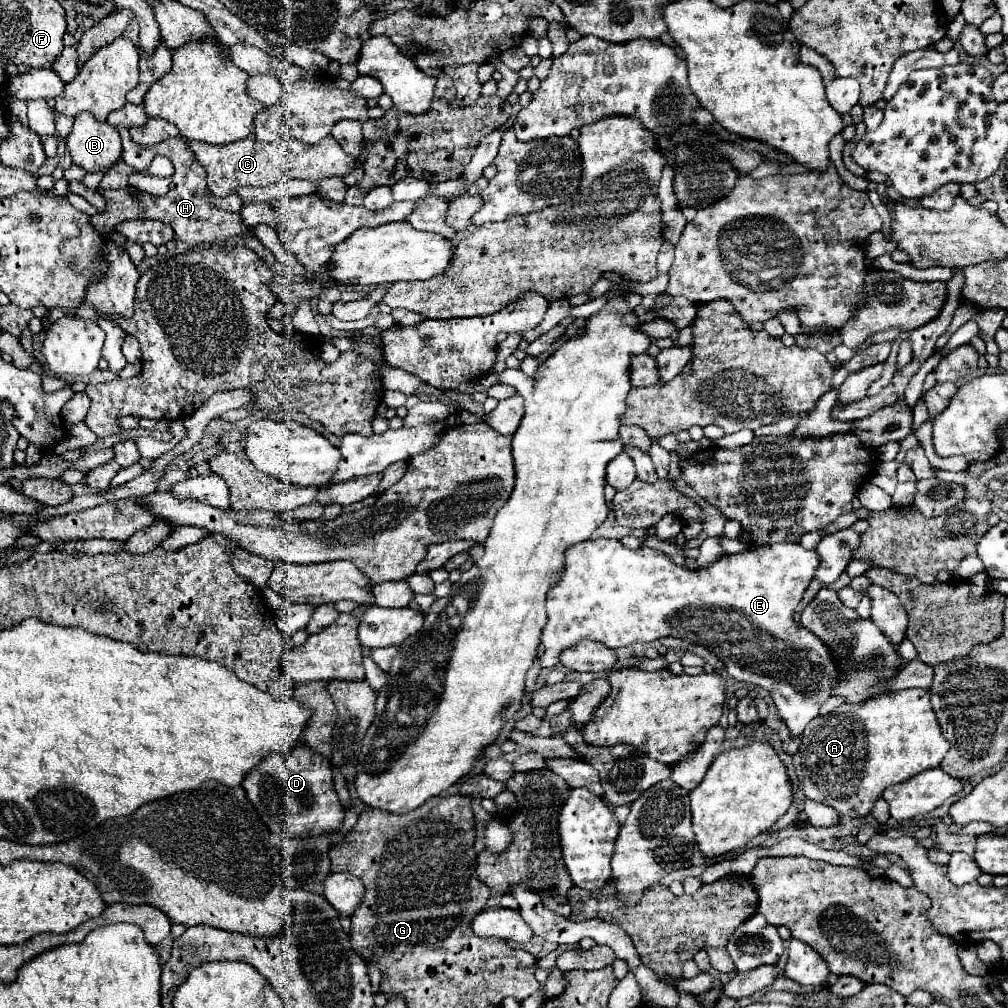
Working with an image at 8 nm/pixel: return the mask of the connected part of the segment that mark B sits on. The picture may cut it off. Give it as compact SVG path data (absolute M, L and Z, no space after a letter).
M81 112L81 116L75 116L67 148L73 162L87 172L103 170L121 158L121 136L117 128L95 120L89 112Z

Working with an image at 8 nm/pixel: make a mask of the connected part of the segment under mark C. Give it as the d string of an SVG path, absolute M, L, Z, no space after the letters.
M325 136L317 144L305 144L297 138L277 142L259 142L257 138L245 138L225 146L199 144L197 140L193 140L189 142L189 148L193 150L197 162L207 170L207 186L215 196L227 196L237 186L269 186L287 178L319 180L325 176L345 176L357 168L357 160L351 160L333 136Z

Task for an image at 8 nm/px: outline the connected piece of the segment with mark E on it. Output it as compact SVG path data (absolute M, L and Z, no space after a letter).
M599 538L599 540L587 540L587 542L579 542L571 548L567 548L567 552L563 554L565 558L565 568L561 572L561 578L549 588L547 592L547 624L541 632L541 646L545 648L545 654L541 656L541 668L553 668L555 664L559 664L559 652L571 648L571 644L577 644L577 640L597 640L613 650L617 648L623 648L623 646L631 646L635 642L641 642L641 644L651 644L655 640L661 640L661 638L681 638L681 640L687 640L687 642L693 642L693 644L699 644L703 648L707 648L709 652L713 652L727 668L727 674L739 682L747 682L747 684L753 684L753 686L759 686L763 690L767 690L769 698L773 700L781 720L787 724L791 736L799 736L805 726L819 716L819 710L821 706L831 698L831 684L835 684L835 676L843 676L843 668L833 660L833 654L831 650L827 650L827 644L823 644L811 630L803 628L799 622L795 622L793 614L795 614L795 608L803 596L803 590L809 586L809 582L813 580L813 574L815 574L815 568L819 566L819 556L815 554L815 550L803 550L801 544L797 542L789 542L789 544L771 544L771 546L763 546L763 548L755 548L755 546L749 546L747 550L743 552L737 552L737 554L725 554L721 556L717 562L713 562L709 568L699 568L699 570L687 570L683 566L677 566L673 564L663 552L659 550L653 550L653 548L637 548L637 550L631 550L631 548L625 548L619 540L609 540L609 538Z

